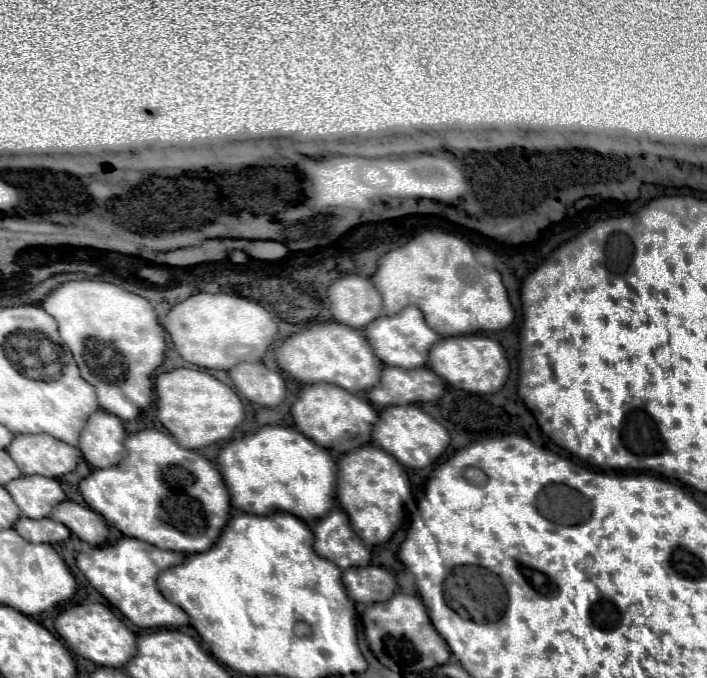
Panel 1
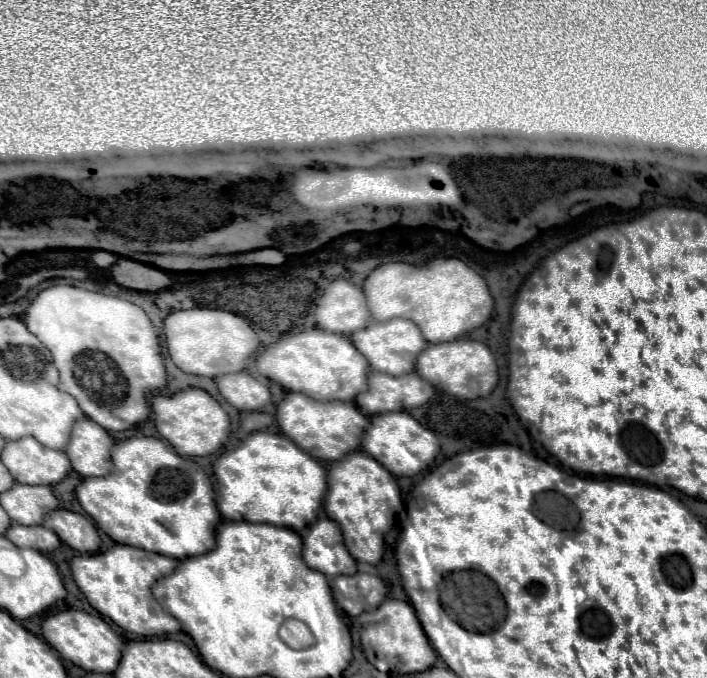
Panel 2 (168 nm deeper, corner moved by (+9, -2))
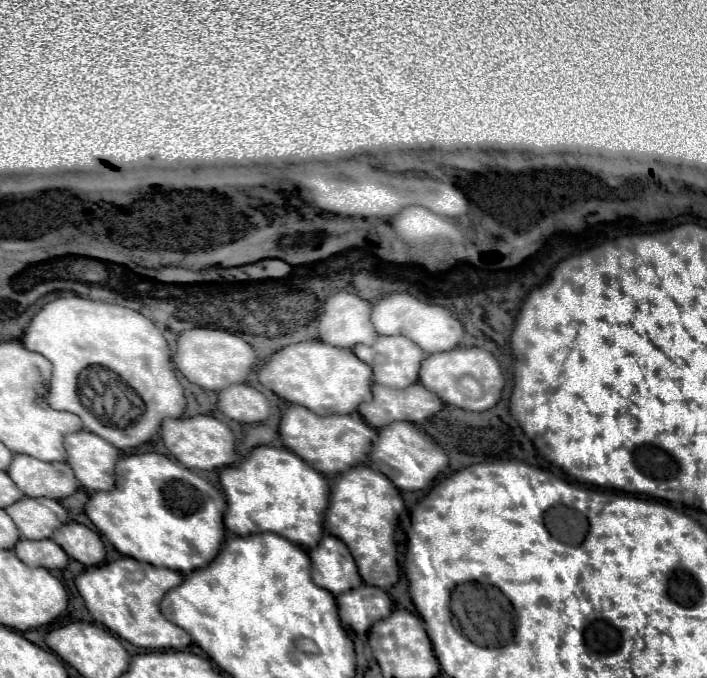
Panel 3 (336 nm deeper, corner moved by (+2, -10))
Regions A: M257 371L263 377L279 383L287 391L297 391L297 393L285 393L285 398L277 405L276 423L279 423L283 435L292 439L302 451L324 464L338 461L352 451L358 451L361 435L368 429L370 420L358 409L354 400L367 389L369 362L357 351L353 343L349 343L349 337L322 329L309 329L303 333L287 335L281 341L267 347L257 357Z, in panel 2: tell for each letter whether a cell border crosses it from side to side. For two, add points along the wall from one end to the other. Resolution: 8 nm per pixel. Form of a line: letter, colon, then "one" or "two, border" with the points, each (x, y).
A: two, border (297, 393), (300, 392), (322, 401), (353, 401)

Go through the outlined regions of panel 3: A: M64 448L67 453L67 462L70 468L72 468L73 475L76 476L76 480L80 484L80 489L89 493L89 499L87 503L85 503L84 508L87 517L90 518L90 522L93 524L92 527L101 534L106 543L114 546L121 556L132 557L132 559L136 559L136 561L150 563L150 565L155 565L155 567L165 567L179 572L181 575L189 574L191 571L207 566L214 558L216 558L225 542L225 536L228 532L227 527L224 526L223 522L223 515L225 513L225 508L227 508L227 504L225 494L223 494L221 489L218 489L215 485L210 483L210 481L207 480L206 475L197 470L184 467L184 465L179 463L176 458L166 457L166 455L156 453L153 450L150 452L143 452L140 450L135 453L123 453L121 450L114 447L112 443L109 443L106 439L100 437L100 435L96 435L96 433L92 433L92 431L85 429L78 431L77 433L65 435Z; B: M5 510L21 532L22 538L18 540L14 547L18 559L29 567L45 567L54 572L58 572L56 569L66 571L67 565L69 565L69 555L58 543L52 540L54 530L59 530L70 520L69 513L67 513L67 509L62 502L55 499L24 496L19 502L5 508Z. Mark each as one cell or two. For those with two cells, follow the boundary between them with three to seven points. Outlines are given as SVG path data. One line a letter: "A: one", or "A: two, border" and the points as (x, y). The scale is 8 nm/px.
A: two, border (122, 452), (114, 465), (114, 485), (112, 488), (109, 490), (92, 491), (89, 494)
B: two, border (22, 537), (33, 539), (51, 538)

